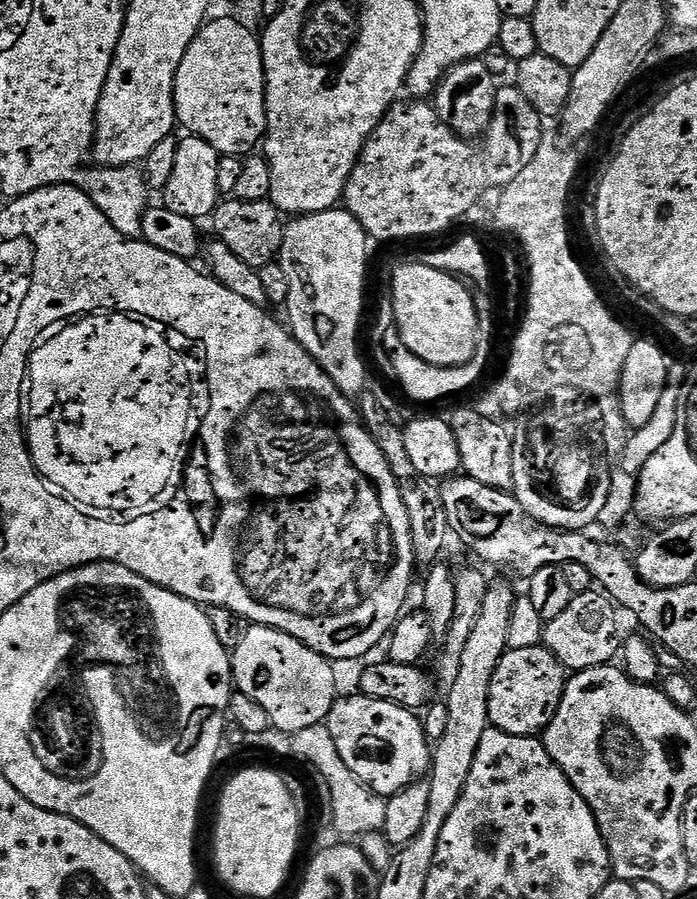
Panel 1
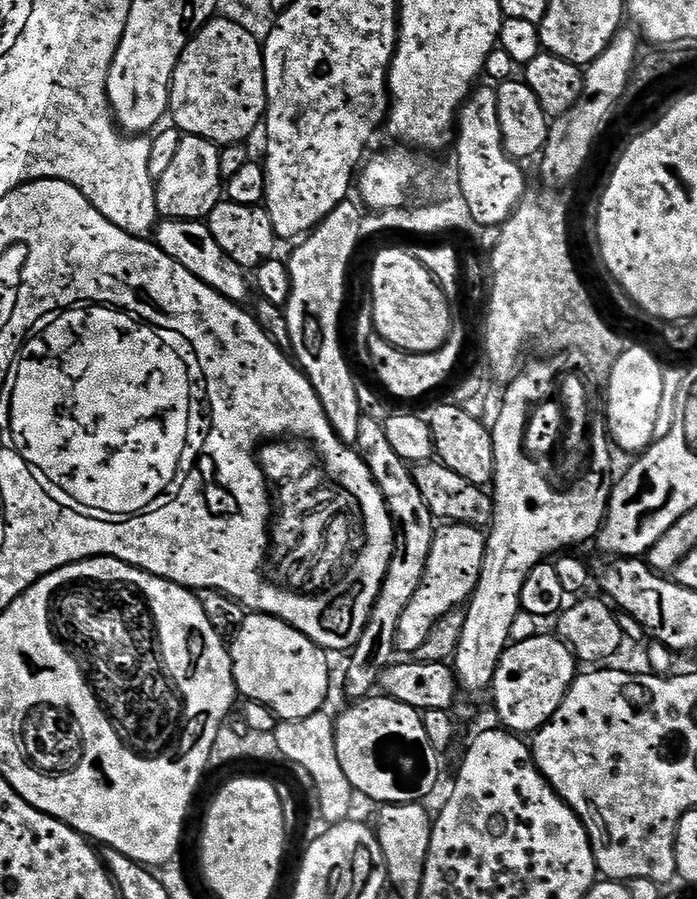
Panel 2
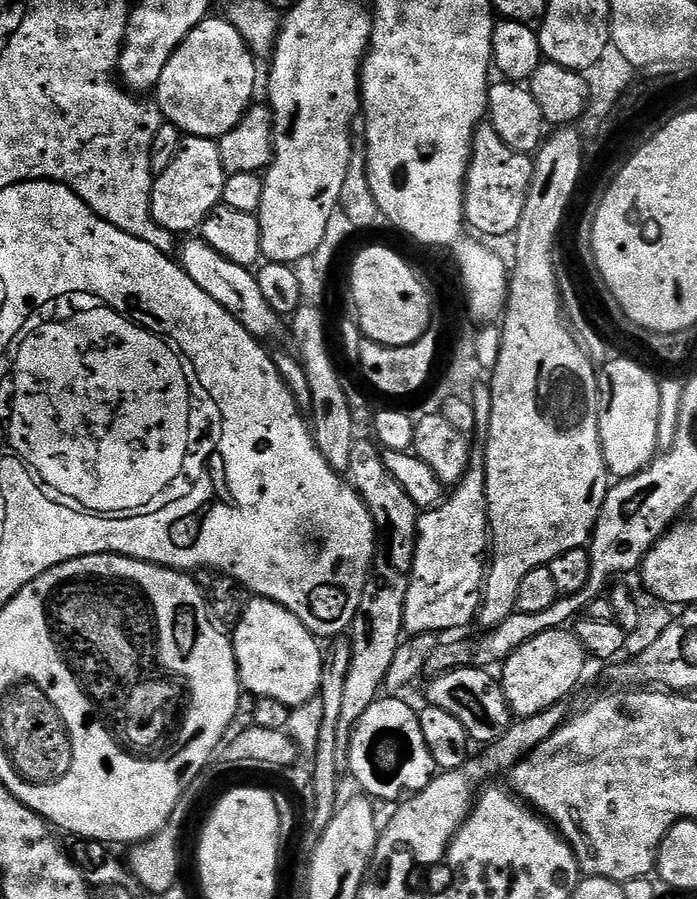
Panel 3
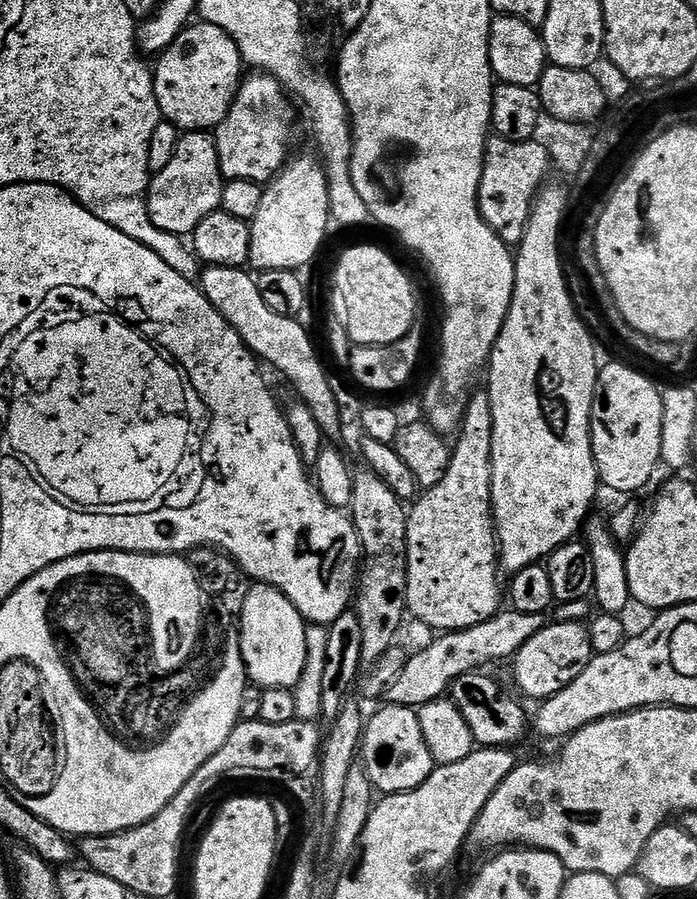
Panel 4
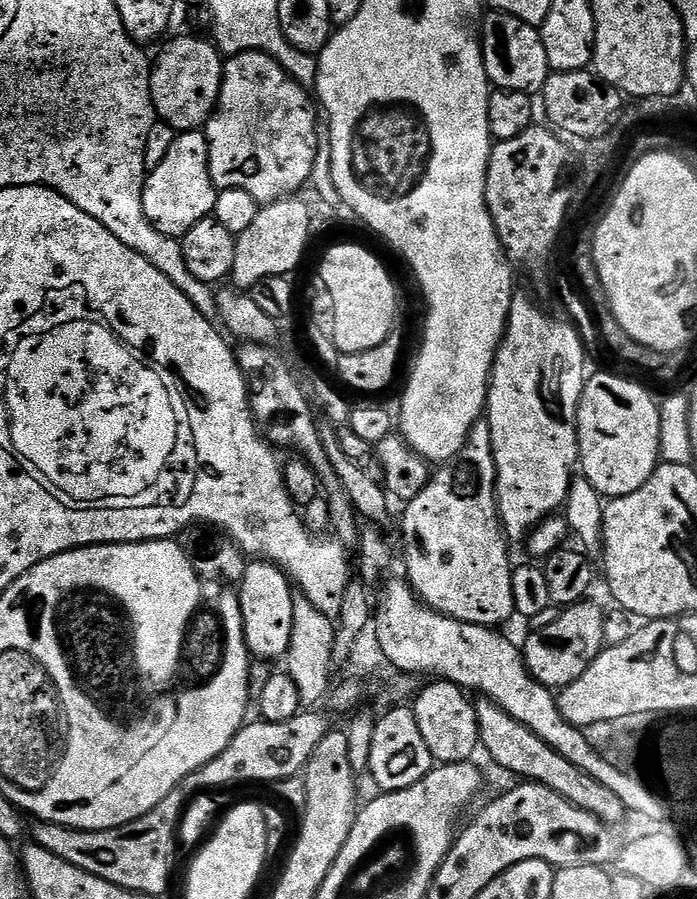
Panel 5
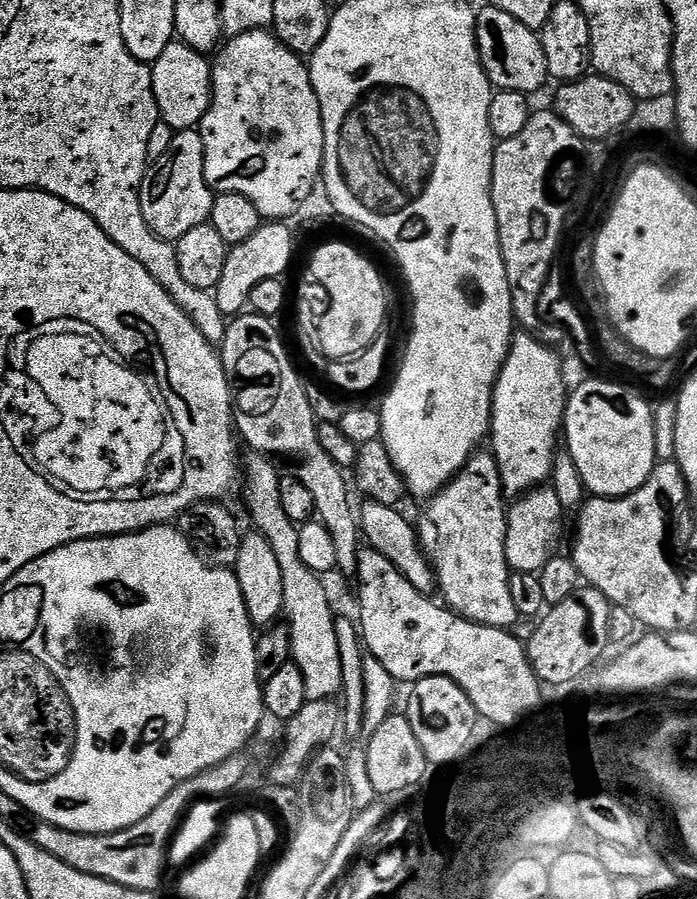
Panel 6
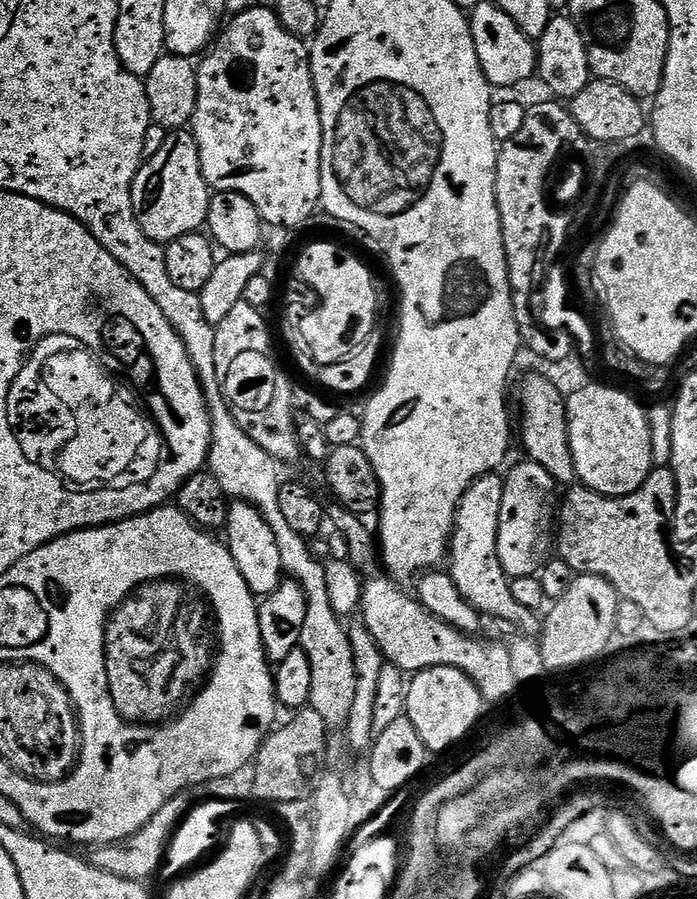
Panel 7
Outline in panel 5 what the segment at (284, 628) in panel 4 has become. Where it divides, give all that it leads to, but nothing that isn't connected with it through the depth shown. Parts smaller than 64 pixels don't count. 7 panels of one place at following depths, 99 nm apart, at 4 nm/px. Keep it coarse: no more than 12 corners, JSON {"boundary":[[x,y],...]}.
{"boundary":[[249,563],[238,585],[253,657],[287,657],[294,595],[283,568]]}

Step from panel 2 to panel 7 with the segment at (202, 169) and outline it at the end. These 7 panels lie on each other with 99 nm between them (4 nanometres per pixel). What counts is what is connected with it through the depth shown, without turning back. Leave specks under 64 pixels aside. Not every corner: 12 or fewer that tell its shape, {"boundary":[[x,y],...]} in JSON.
{"boundary":[[188,130],[169,131],[132,183],[146,238],[167,246],[212,201]]}

